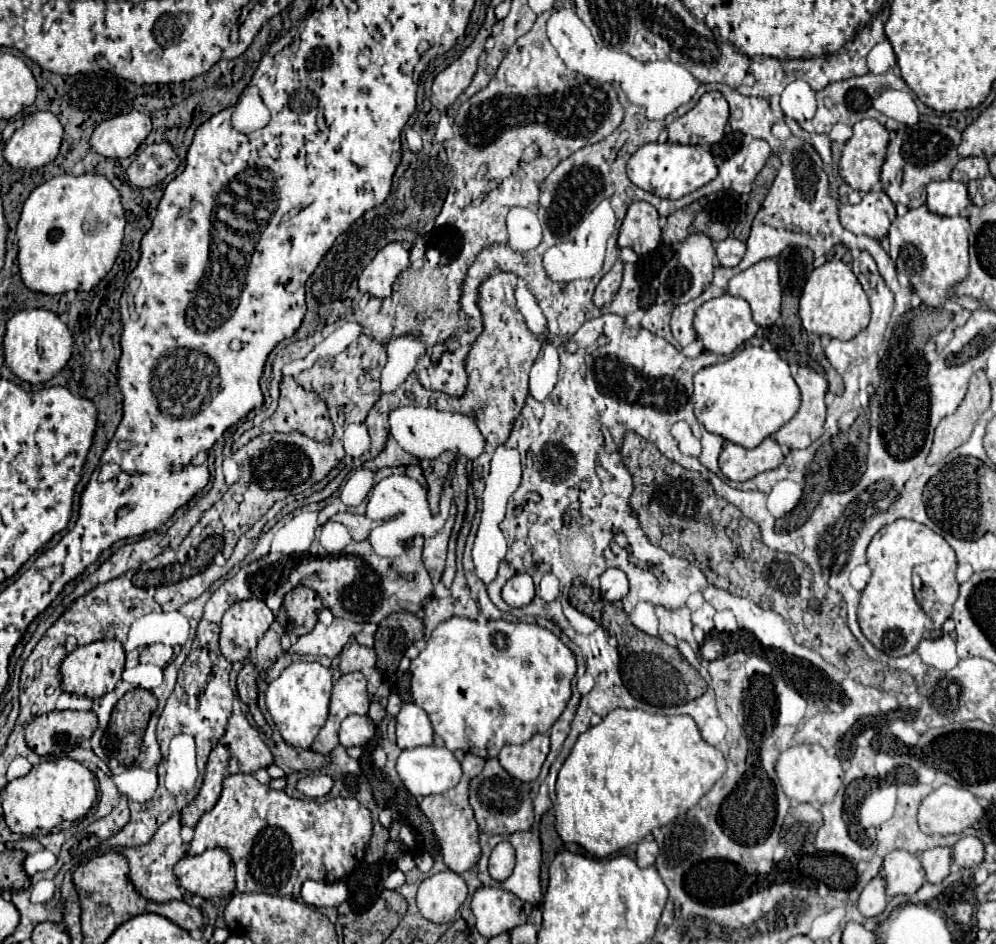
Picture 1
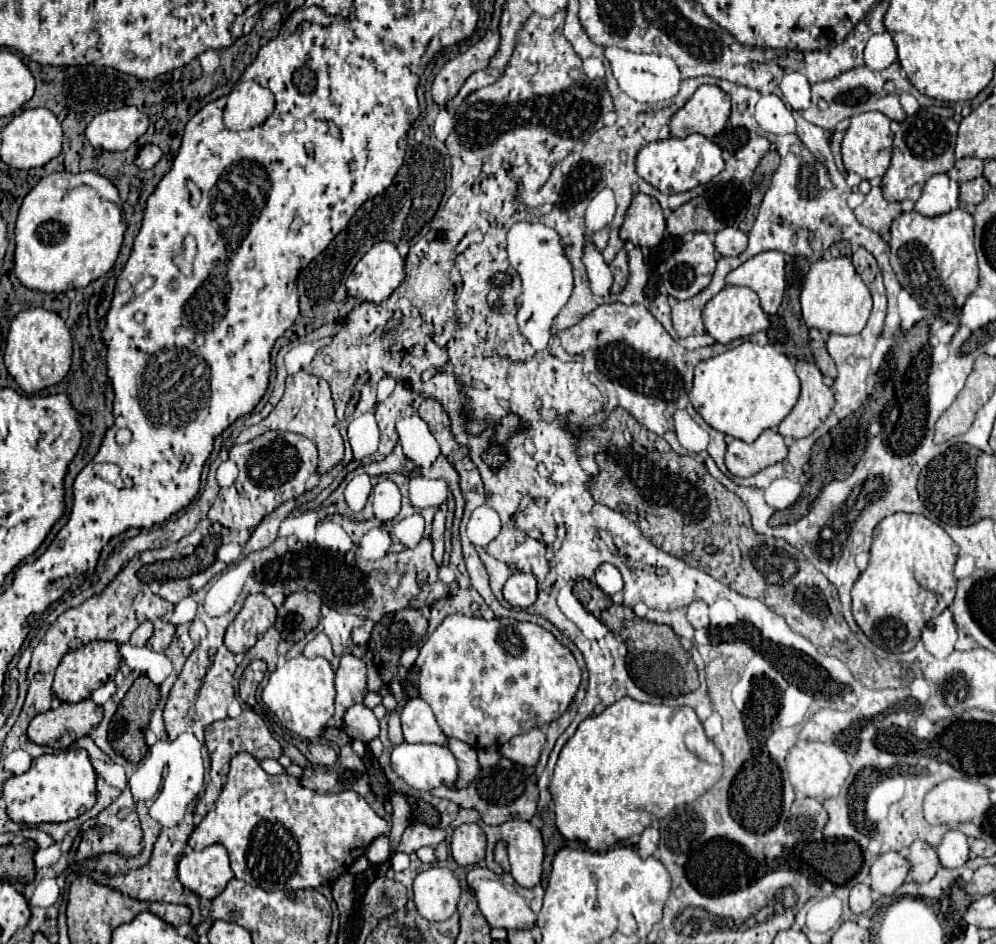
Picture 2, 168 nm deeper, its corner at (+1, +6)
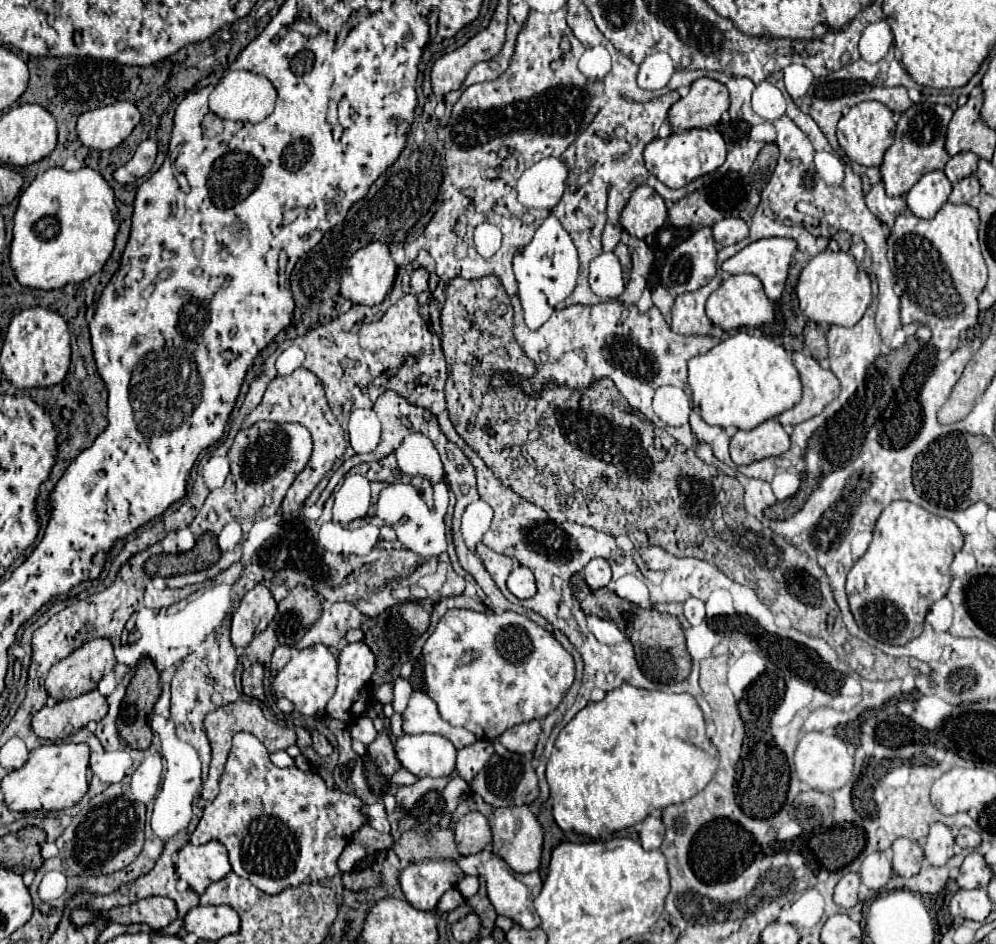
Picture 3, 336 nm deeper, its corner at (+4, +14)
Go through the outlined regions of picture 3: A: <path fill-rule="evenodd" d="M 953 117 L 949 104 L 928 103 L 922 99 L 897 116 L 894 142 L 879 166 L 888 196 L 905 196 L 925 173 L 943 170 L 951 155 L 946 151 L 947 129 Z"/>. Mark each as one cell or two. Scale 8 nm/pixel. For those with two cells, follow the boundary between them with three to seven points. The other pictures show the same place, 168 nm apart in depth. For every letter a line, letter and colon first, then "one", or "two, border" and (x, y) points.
A: one

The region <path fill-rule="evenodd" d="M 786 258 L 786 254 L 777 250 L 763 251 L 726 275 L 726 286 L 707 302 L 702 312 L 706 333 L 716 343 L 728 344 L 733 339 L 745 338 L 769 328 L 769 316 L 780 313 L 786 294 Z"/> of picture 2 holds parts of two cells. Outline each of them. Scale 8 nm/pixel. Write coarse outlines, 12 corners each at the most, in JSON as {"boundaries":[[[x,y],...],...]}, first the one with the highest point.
{"boundaries":[[[763,251],[730,271],[750,287],[768,316],[786,294],[786,254]],[[726,285],[702,320],[716,343],[769,328],[753,289]]]}

